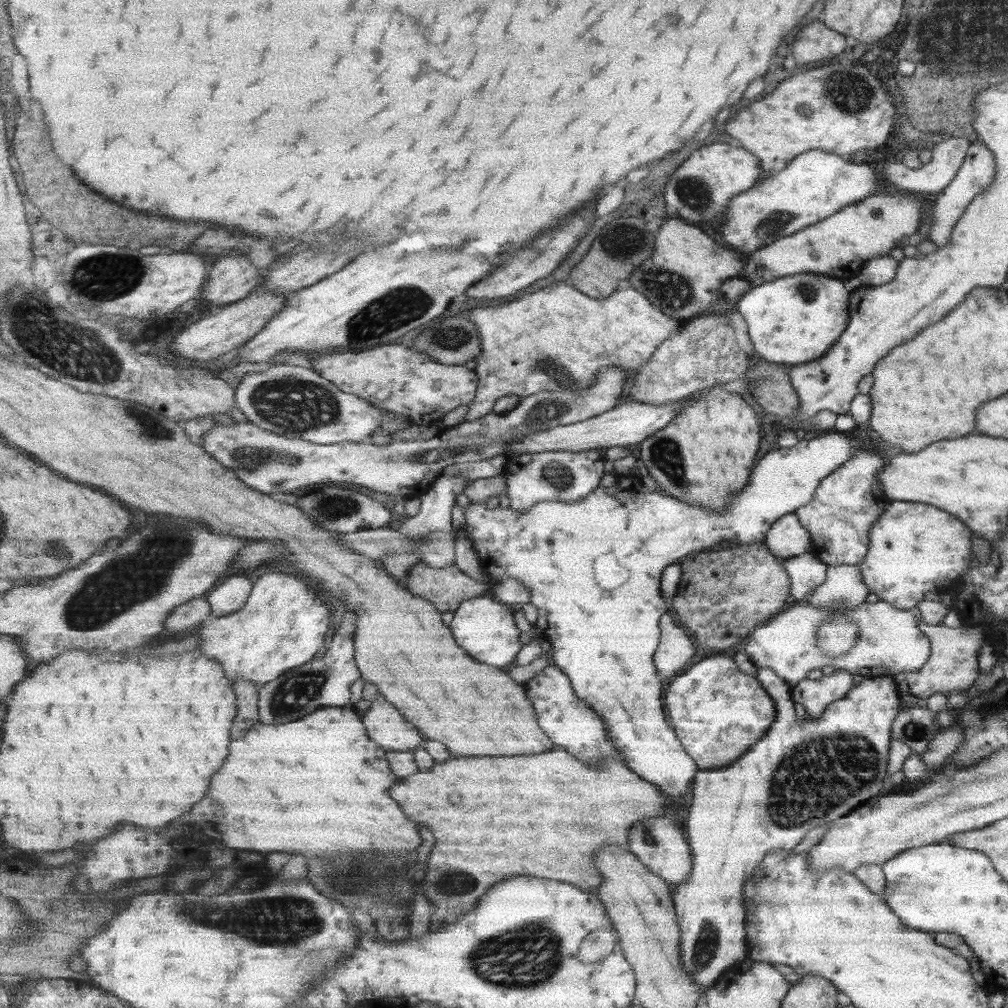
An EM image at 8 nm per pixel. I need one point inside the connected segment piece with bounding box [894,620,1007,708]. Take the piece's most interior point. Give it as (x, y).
(951, 665)

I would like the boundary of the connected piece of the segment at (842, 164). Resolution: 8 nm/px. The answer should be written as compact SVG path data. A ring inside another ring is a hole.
M823 150L802 152L796 158L788 163L789 168L767 174L765 180L757 182L750 190L740 192L730 202L722 225L723 238L743 256L873 194L880 183L877 170L870 168L866 162L852 163L847 157Z

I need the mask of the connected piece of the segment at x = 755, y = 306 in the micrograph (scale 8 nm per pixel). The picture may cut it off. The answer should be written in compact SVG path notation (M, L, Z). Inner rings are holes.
M807 272L807 274L803 274L803 273L800 273L800 274L801 276L797 276L797 275L784 276L783 278L780 277L779 279L773 279L773 280L770 280L769 282L758 284L756 287L750 288L746 293L743 293L743 296L741 296L739 300L737 300L737 310L739 310L739 314L741 315L741 317L743 317L743 320L747 322L747 335L749 335L749 339L753 344L753 348L755 348L754 352L757 352L757 354L761 356L761 358L756 358L756 359L762 359L763 361L767 361L767 362L777 362L777 364L789 364L789 366L799 365L802 363L809 363L810 361L813 361L819 358L819 356L821 356L823 353L827 352L827 349L833 343L835 343L835 341L837 341L837 338L841 335L841 332L843 332L843 330L845 330L845 327L847 327L847 322L849 317L849 314L848 314L849 292L843 287L843 280L837 279L837 278L825 278L825 274L813 274L809 272Z

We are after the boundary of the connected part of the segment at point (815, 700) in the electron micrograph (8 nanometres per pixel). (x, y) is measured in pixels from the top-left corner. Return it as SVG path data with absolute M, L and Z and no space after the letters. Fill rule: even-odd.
M843 669L834 670L833 674L810 680L801 679L791 686L792 701L803 705L810 720L821 716L824 708L834 700L845 696L853 686L851 675Z

